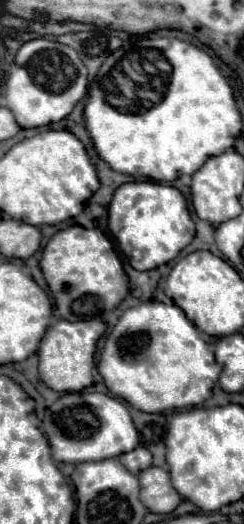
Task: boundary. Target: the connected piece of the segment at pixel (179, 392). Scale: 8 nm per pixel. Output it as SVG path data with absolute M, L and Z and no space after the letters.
M146 301L122 313L104 341L98 371L112 395L128 401L134 409L160 413L204 403L220 377L220 363L180 307Z

